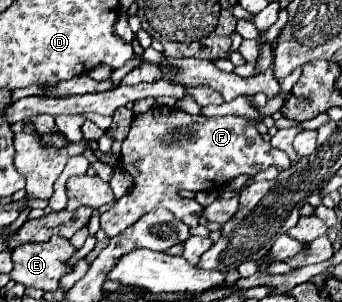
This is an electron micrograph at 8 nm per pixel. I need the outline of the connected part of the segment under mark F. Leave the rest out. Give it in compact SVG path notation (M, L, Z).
M154 107L148 113L140 113L132 121L132 129L122 143L120 167L132 175L134 187L130 193L116 199L116 203L100 215L100 229L114 237L132 223L136 223L142 215L164 207L176 219L186 223L188 227L196 227L200 223L202 205L196 199L184 199L180 189L202 191L202 189L220 189L228 181L238 175L254 177L270 165L276 165L280 171L290 167L288 155L284 151L274 149L270 143L262 139L256 125L260 121L240 115L226 117L202 117L188 115L180 109L170 107Z

